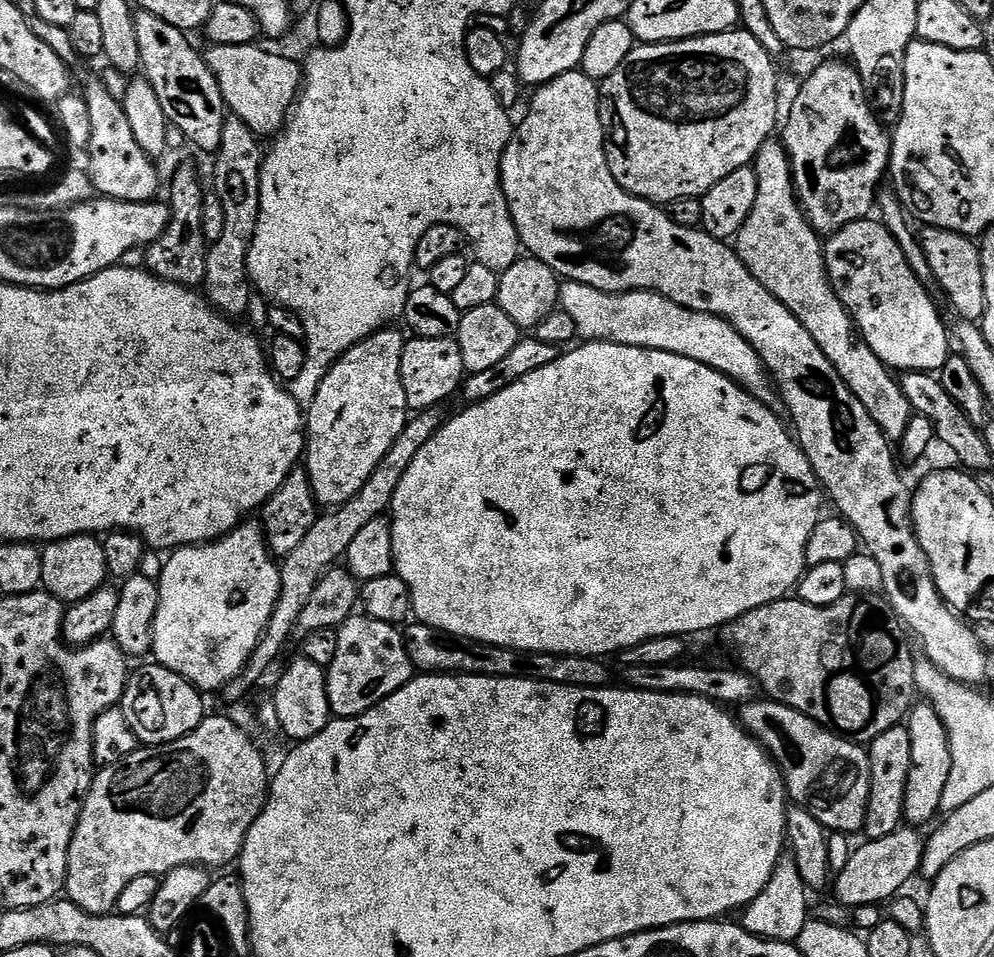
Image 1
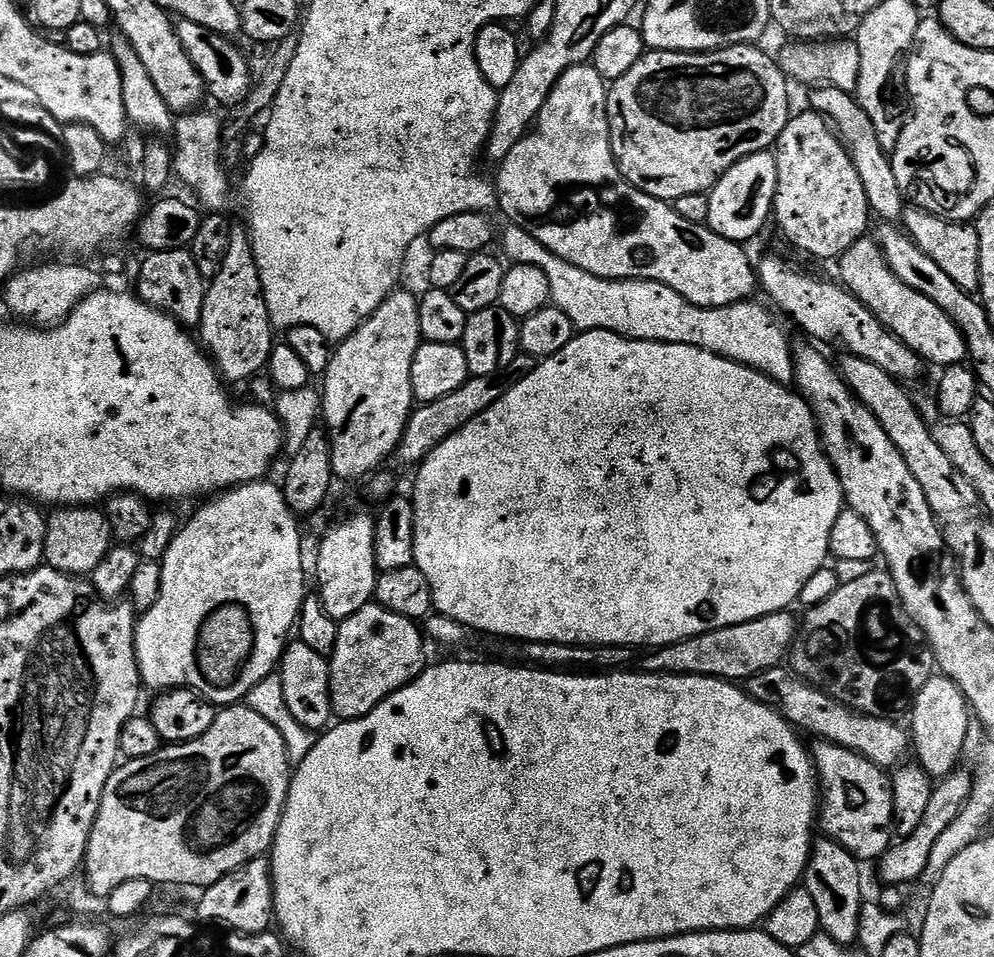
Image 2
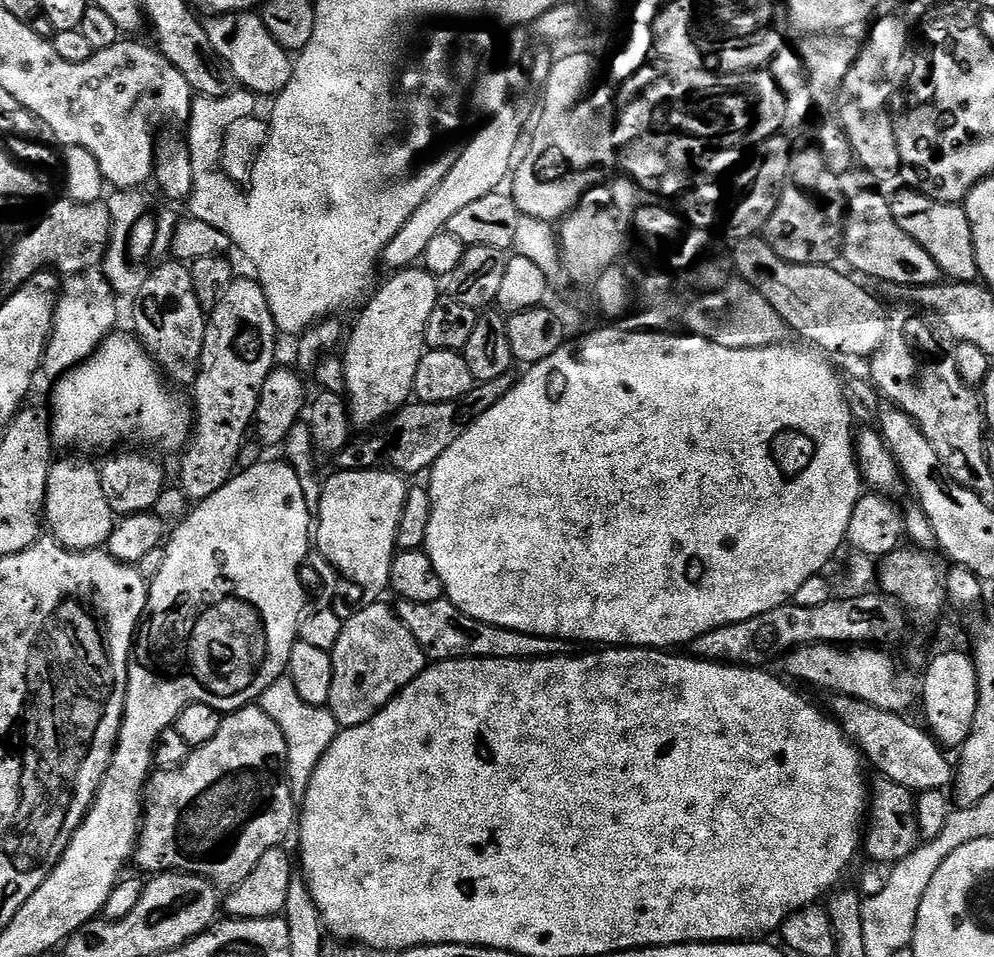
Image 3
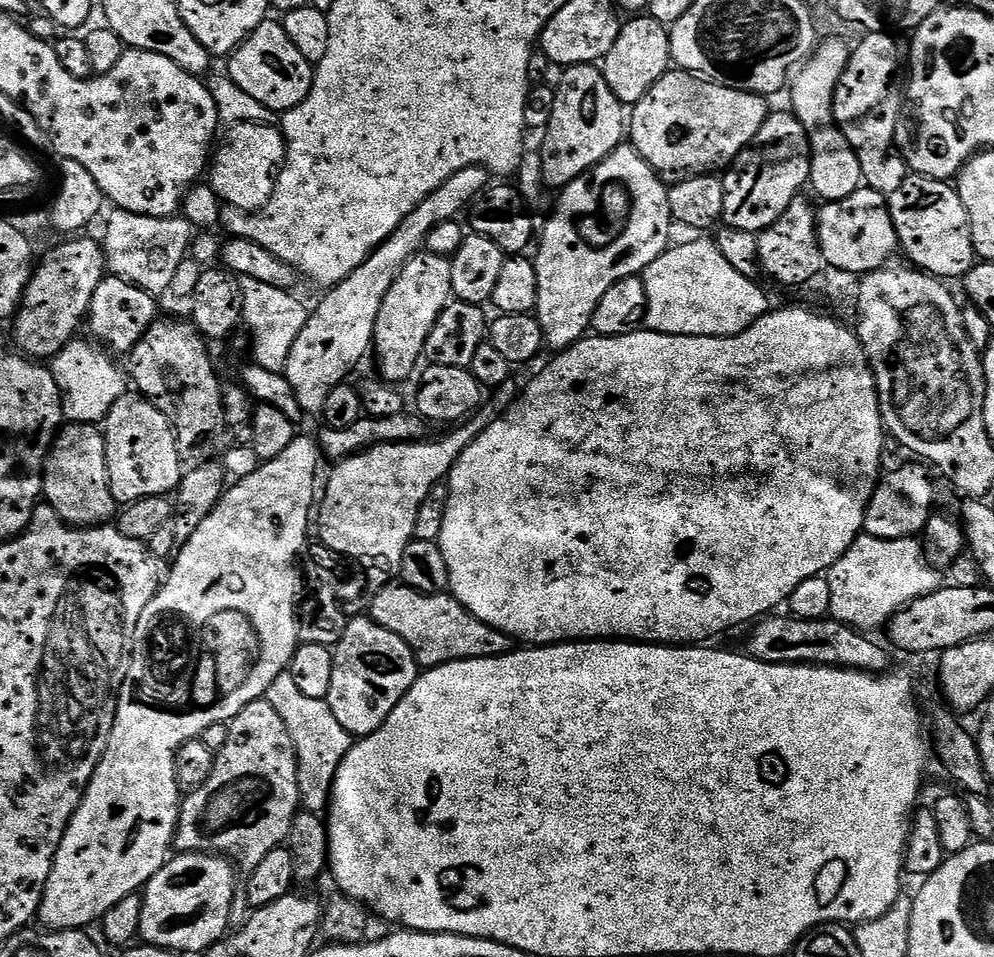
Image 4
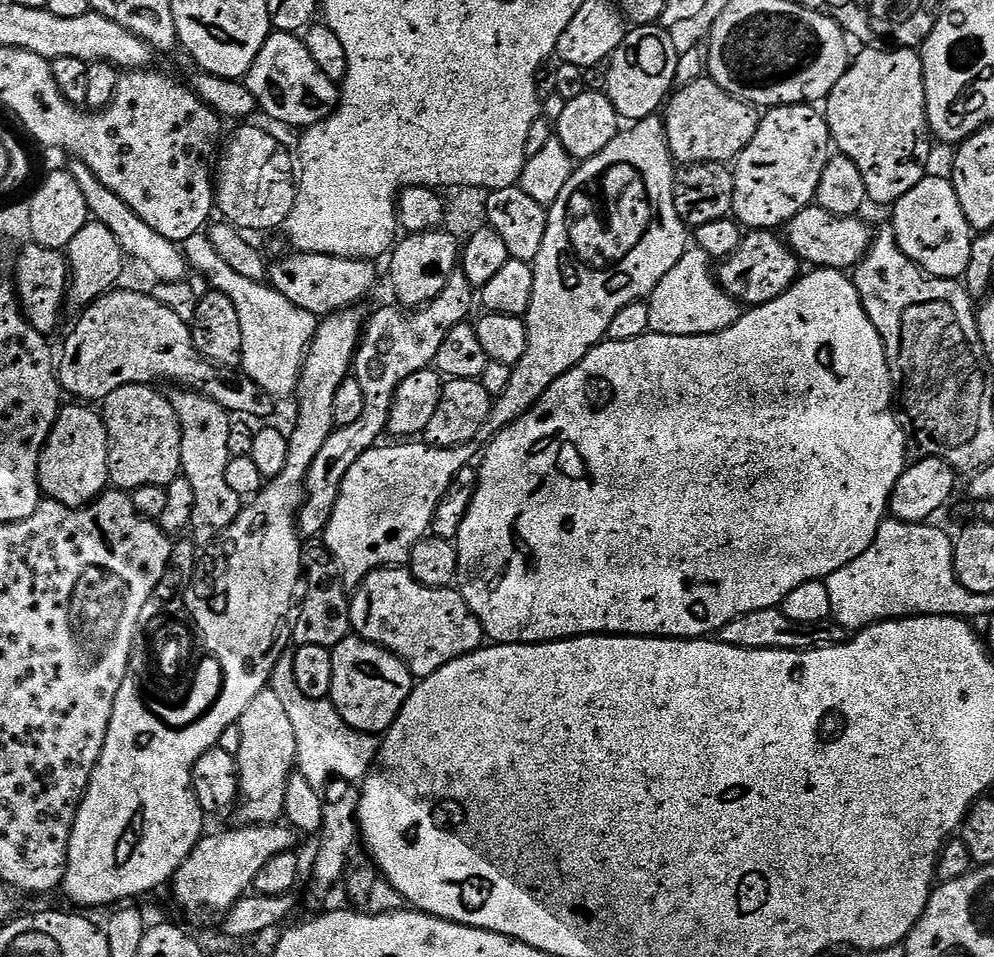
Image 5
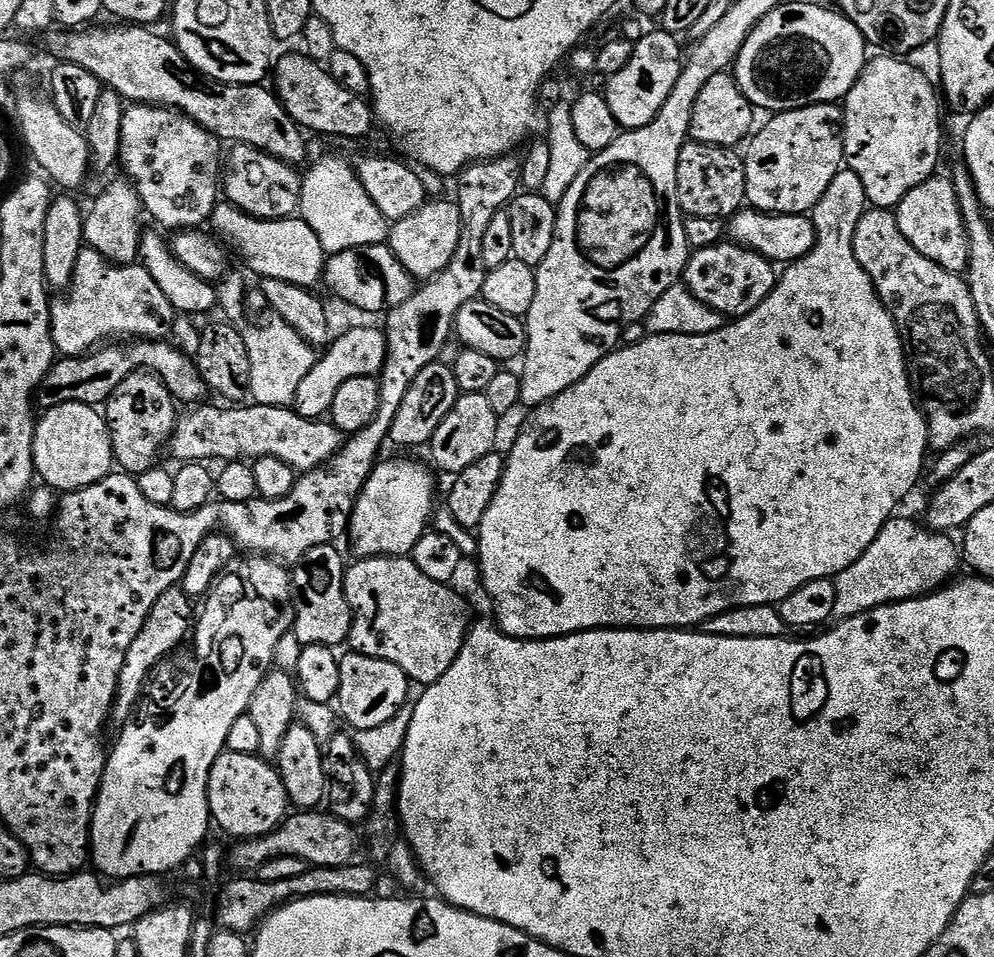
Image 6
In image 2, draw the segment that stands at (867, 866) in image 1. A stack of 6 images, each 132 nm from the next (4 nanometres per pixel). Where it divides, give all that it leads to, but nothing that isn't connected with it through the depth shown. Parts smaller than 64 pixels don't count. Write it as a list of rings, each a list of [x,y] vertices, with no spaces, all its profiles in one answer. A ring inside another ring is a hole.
[[[957,770],[943,777],[933,787],[930,806],[926,806],[926,818],[922,818],[922,822],[912,834],[897,839],[878,861],[880,876],[884,879],[882,881],[885,885],[907,886],[906,884],[911,880],[916,880],[923,872],[929,871],[930,850],[934,850],[934,842],[942,834],[942,830],[946,830],[946,826],[950,826],[950,822],[954,822],[954,818],[958,818],[958,814],[962,814],[972,793],[972,777],[971,771]]]

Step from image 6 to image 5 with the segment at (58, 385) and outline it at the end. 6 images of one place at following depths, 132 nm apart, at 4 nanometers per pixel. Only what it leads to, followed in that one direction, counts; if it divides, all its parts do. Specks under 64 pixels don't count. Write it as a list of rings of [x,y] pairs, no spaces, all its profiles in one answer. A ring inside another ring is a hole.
[[[113,290],[108,293],[107,296],[100,296],[87,308],[83,309],[79,313],[80,321],[72,328],[72,333],[68,336],[68,341],[64,344],[64,353],[59,353],[58,356],[58,379],[60,381],[60,387],[65,393],[68,392],[72,396],[77,396],[77,401],[80,402],[92,402],[88,400],[96,400],[96,402],[104,401],[110,393],[114,390],[118,390],[122,386],[130,386],[131,384],[150,384],[155,385],[156,380],[169,380],[170,383],[176,384],[172,386],[179,386],[184,390],[191,390],[193,392],[201,392],[206,398],[210,398],[214,402],[218,402],[218,406],[222,406],[230,414],[237,414],[241,412],[244,416],[268,416],[272,412],[272,405],[274,405],[273,396],[258,386],[257,382],[252,381],[243,371],[233,370],[231,368],[221,368],[218,364],[212,364],[202,355],[194,346],[194,338],[192,337],[192,329],[190,324],[182,319],[178,318],[177,314],[160,302],[156,301],[152,295],[147,291],[145,292],[120,292],[121,290]]]

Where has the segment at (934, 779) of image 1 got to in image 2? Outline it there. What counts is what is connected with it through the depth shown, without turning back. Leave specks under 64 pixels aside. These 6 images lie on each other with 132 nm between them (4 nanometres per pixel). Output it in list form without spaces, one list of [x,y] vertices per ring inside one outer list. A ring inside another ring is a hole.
[[[933,674],[916,695],[910,709],[911,716],[910,744],[920,767],[933,778],[943,778],[957,771],[959,764],[956,763],[966,752],[970,727],[970,705],[958,685],[949,676]]]

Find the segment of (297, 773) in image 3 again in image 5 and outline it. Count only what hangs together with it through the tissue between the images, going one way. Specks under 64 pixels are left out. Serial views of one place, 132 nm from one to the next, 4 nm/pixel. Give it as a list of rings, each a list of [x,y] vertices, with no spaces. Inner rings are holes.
[[[291,654],[281,656],[274,666],[270,686],[286,709],[286,715],[294,726],[294,738],[298,738],[296,768],[310,782],[310,786],[324,790],[334,780],[363,781],[372,771],[380,754],[382,743],[379,735],[354,730],[338,714],[331,699],[306,698],[294,675],[294,658]]]

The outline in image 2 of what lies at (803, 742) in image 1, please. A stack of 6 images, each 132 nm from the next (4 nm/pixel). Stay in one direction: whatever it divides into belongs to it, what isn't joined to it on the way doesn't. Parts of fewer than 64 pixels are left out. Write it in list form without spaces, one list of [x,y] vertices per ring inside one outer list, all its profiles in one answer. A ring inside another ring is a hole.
[[[829,740],[813,743],[810,755],[814,771],[818,777],[818,820],[824,823],[823,835],[829,840],[836,840],[854,858],[861,862],[879,861],[894,843],[894,794],[892,793],[892,778],[885,769],[879,768],[874,762],[862,758],[857,752],[846,750]]]

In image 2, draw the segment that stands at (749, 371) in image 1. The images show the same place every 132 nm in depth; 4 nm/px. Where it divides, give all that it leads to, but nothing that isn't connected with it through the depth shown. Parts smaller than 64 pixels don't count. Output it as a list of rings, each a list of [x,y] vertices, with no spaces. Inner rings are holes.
[[[514,223],[507,225],[504,237],[500,240],[500,248],[504,251],[503,259],[512,264],[525,264],[538,266],[542,274],[546,274],[546,282],[550,282],[551,303],[580,332],[593,332],[601,328],[619,336],[627,336],[629,340],[653,340],[663,344],[685,344],[695,348],[704,348],[727,360],[744,364],[748,368],[766,374],[771,380],[780,384],[791,385],[794,380],[794,348],[788,345],[788,336],[776,325],[776,320],[757,302],[731,304],[725,308],[699,308],[682,298],[670,286],[653,280],[607,280],[598,278],[594,274],[586,274],[586,270],[578,270],[570,262],[558,258],[546,246],[542,246],[524,228],[519,228]]]

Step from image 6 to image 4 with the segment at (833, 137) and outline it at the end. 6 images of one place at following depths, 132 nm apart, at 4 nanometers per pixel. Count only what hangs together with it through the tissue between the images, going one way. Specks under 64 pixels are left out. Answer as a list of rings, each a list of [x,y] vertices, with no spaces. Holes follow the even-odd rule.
[[[773,111],[758,130],[754,143],[745,148],[723,177],[726,206],[723,223],[729,228],[757,234],[769,228],[801,195],[811,181],[812,146],[802,122],[791,111]]]

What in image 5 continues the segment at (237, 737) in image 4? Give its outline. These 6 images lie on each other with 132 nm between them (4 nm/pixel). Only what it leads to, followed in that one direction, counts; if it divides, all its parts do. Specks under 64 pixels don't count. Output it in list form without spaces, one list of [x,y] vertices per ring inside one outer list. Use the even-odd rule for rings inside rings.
[[[271,686],[260,691],[258,698],[254,698],[254,702],[250,702],[250,706],[246,706],[238,723],[242,730],[242,746],[235,757],[236,769],[240,775],[240,795],[234,808],[235,823],[240,826],[277,823],[284,814],[286,782],[291,778],[296,768],[298,738],[294,738],[294,726],[290,723],[290,718],[286,715],[286,709],[278,699],[278,694],[274,694]]]

